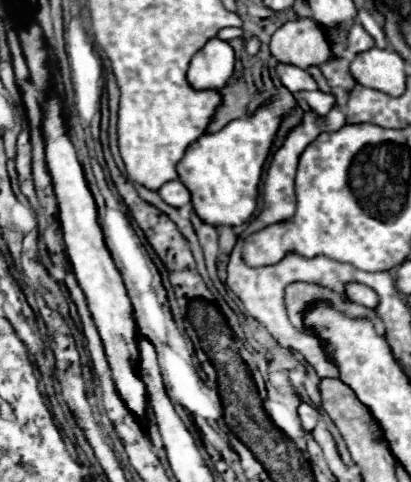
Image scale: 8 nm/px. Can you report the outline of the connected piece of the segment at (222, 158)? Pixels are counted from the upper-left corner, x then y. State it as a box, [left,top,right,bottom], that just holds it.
[176,86,294,226]

